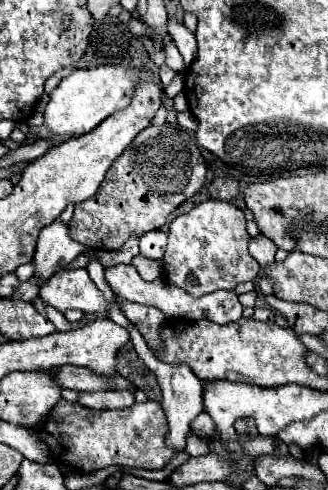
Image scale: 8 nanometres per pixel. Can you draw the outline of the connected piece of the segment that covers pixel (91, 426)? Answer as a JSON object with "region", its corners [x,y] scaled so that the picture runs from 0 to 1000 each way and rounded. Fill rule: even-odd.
{"region":[[[183,816],[140,849],[140,857],[116,869],[122,894],[152,910],[159,935],[177,939],[177,947],[213,947],[232,959],[305,959],[323,951],[396,951],[396,955],[445,955],[445,959],[494,959],[518,939],[543,927],[543,918],[524,918],[500,906],[500,890],[512,886],[512,861],[500,861],[500,837],[482,820],[445,816],[433,824],[402,824],[372,837],[274,837],[244,824],[213,824]]]}

